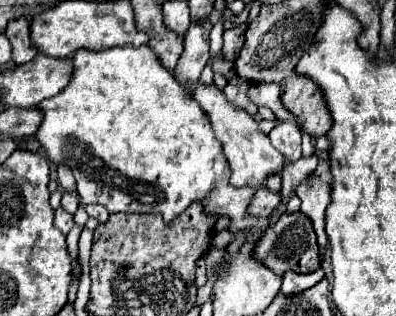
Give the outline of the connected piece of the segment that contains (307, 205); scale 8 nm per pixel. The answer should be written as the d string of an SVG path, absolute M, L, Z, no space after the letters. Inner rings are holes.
M311 174L307 178L307 182L301 182L301 186L297 186L295 194L301 198L301 212L305 216L311 218L313 228L317 232L319 238L319 254L323 258L325 254L325 246L327 246L327 234L325 234L325 210L331 202L331 186L321 182L319 176Z

